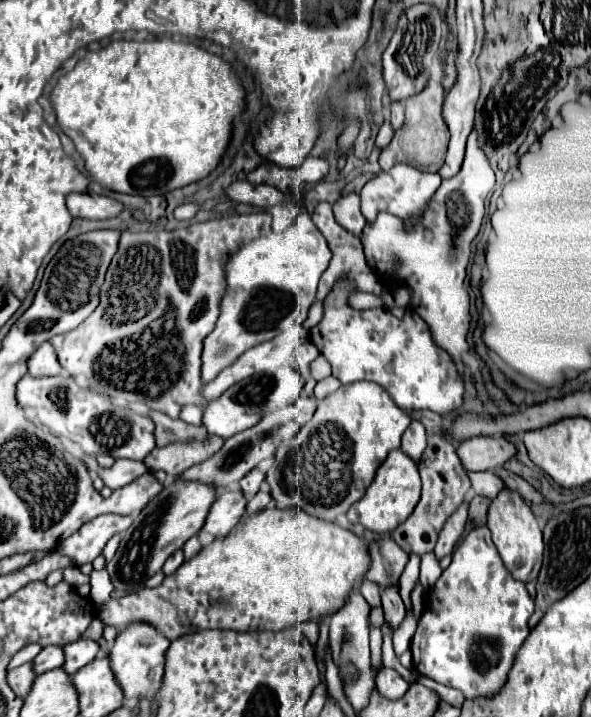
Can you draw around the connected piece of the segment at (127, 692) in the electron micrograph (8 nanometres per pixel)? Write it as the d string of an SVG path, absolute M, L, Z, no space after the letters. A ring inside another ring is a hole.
M130 624L130 628L124 628L118 634L108 658L110 658L110 668L126 700L132 700L132 698L142 700L142 698L156 696L164 678L164 654L168 644L170 640L166 640L160 632L154 632L150 624Z

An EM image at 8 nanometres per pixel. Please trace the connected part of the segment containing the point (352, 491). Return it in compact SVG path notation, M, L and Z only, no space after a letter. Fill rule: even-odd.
M354 382L340 386L320 400L312 420L294 438L294 448L280 448L274 464L266 472L272 498L278 508L302 508L320 520L336 520L358 502L374 472L390 450L400 448L410 416L400 410L390 394L374 382Z

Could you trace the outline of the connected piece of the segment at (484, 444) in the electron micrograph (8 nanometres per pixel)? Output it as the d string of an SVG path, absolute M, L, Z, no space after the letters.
M476 436L464 440L458 446L458 456L466 470L490 470L496 472L510 458L516 456L516 446L504 436Z

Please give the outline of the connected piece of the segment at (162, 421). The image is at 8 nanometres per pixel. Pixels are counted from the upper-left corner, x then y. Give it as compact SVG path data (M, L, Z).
M148 410L146 416L150 416L156 426L156 430L154 430L156 446L164 446L170 442L180 442L180 440L204 440L204 436L206 436L206 428L202 428L202 426L192 426L192 424L174 420L174 418L154 412L154 410Z

